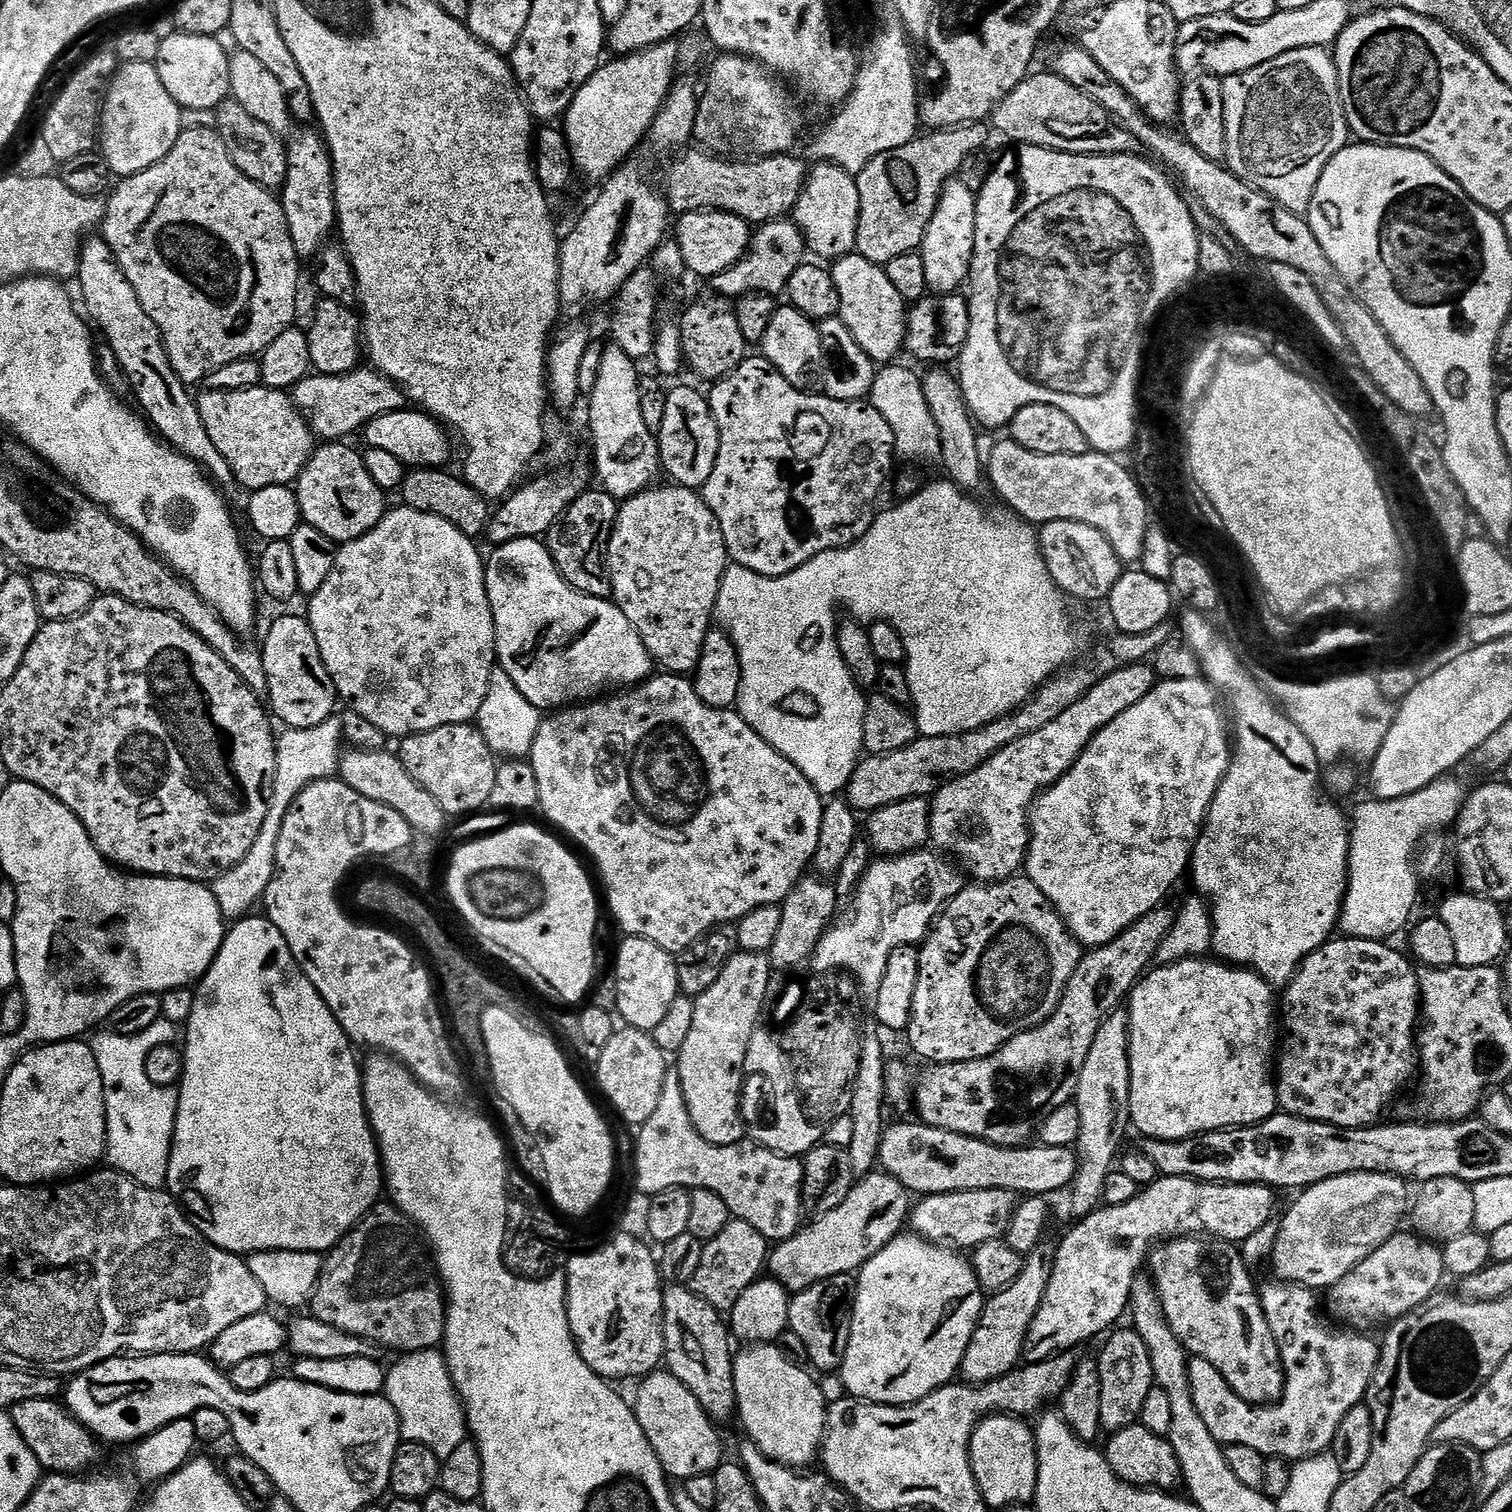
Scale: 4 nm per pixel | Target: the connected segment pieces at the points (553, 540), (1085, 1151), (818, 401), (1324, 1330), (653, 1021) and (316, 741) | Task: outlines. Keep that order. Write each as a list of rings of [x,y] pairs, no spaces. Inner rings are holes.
[[[585,490],[569,508],[561,514],[558,522],[550,526],[546,537],[548,553],[554,558],[554,566],[570,587],[591,596],[611,597],[612,583],[608,581],[608,539],[616,521],[620,504],[603,490]]]
[[[1117,1010],[1104,1019],[1098,1034],[1094,1034],[1094,1042],[1090,1046],[1090,1054],[1086,1054],[1086,1066],[1082,1066],[1082,1074],[1078,1078],[1074,1103],[1078,1106],[1078,1118],[1082,1118],[1082,1126],[1078,1126],[1078,1138],[1074,1151],[1078,1157],[1076,1177],[1070,1185],[1072,1192],[1072,1212],[1076,1218],[1089,1216],[1095,1208],[1101,1207],[1103,1187],[1106,1178],[1114,1171],[1114,1165],[1121,1155],[1120,1143],[1124,1135],[1130,1132],[1130,1058],[1128,1057],[1128,1013]]]
[[[759,354],[749,355],[729,376],[715,381],[711,388],[712,392],[707,393],[708,404],[718,422],[720,445],[718,462],[714,462],[714,474],[710,474],[710,478],[704,483],[702,495],[722,530],[731,563],[741,564],[746,570],[754,570],[754,574],[759,576],[785,576],[826,550],[847,548],[854,541],[861,540],[878,515],[876,499],[884,484],[884,472],[891,470],[892,460],[894,461],[896,439],[890,430],[890,422],[886,422],[886,418],[882,418],[882,414],[878,414],[878,410],[874,410],[868,400],[831,400],[826,395],[811,396],[811,391],[790,386],[790,382],[786,382],[782,374],[773,372],[770,362]]]
[[[1271,1282],[1259,1289],[1260,1304],[1265,1313],[1285,1312],[1292,1319],[1292,1336],[1300,1340],[1300,1373],[1297,1376],[1289,1375],[1284,1381],[1284,1394],[1274,1404],[1251,1404],[1238,1394],[1210,1366],[1210,1362],[1189,1359],[1188,1381],[1190,1382],[1190,1394],[1194,1394],[1194,1406],[1198,1406],[1198,1415],[1202,1422],[1210,1429],[1210,1434],[1221,1446],[1237,1444],[1238,1446],[1250,1446],[1250,1450],[1258,1450],[1265,1458],[1277,1456],[1289,1462],[1305,1460],[1311,1456],[1321,1456],[1329,1451],[1334,1442],[1334,1434],[1338,1430],[1338,1422],[1354,1410],[1354,1406],[1365,1403],[1368,1387],[1374,1378],[1374,1370],[1380,1361],[1380,1344],[1372,1341],[1370,1337],[1360,1330],[1343,1332],[1340,1328],[1327,1328],[1322,1317],[1316,1313],[1317,1293],[1311,1288],[1305,1288],[1302,1284],[1289,1284],[1287,1282]]]
[[[625,935],[623,939],[620,949],[616,952],[616,1008],[620,1011],[620,1016],[624,1019],[623,1023],[627,1027],[637,1028],[650,1034],[654,1030],[654,1026],[658,1026],[658,1022],[662,1022],[662,1018],[666,1018],[674,998],[681,995],[676,956],[662,950],[662,946],[658,946],[646,938]]]
[[[333,718],[318,726],[309,728],[290,728],[279,733],[276,742],[276,773],[270,778],[270,795],[268,796],[268,813],[266,822],[250,846],[250,854],[242,858],[233,868],[221,872],[210,887],[218,906],[224,911],[229,921],[235,922],[249,915],[251,904],[259,905],[264,899],[264,891],[276,873],[276,843],[282,830],[282,822],[298,794],[306,786],[319,780],[327,780],[337,775],[342,755],[343,726],[339,719]]]

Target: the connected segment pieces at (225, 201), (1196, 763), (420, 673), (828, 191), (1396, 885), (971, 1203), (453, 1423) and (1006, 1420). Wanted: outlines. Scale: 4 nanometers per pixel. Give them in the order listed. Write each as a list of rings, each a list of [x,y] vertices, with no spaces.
[[[184,128],[178,142],[170,150],[170,154],[166,154],[166,158],[154,162],[154,166],[138,174],[123,177],[107,197],[102,238],[116,256],[116,262],[126,274],[130,286],[134,286],[138,302],[142,302],[142,310],[146,310],[146,314],[154,318],[154,326],[158,326],[162,334],[164,349],[170,362],[180,381],[186,385],[199,385],[211,372],[218,370],[218,366],[226,366],[226,362],[259,357],[260,353],[266,350],[266,346],[270,346],[270,342],[278,338],[278,334],[293,327],[296,299],[300,296],[302,258],[294,250],[284,208],[269,189],[258,186],[258,182],[252,182],[250,178],[246,178],[246,174],[242,174],[242,170],[238,170],[238,166],[234,166],[234,158],[230,158],[230,150],[225,146],[219,131],[210,128]]]
[[[1197,678],[1195,680],[1160,680],[1150,690],[1150,694],[1146,694],[1146,698],[1142,698],[1142,702],[1134,702],[1134,706],[1130,706],[1130,710],[1122,710],[1122,714],[1118,714],[1118,718],[1114,718],[1114,722],[1110,722],[1100,730],[1100,733],[1084,747],[1084,753],[1078,758],[1078,762],[1074,762],[1074,766],[1061,780],[1055,780],[1049,788],[1045,788],[1036,801],[1032,804],[1030,813],[1030,835],[1028,837],[1028,850],[1026,853],[1026,875],[1028,879],[1034,882],[1034,886],[1038,886],[1038,890],[1042,890],[1042,894],[1046,894],[1046,898],[1056,907],[1056,913],[1064,920],[1064,925],[1072,932],[1072,937],[1077,940],[1085,949],[1100,948],[1103,944],[1109,944],[1114,938],[1118,938],[1122,934],[1122,930],[1126,930],[1134,922],[1138,922],[1146,914],[1150,914],[1154,909],[1161,907],[1165,903],[1164,900],[1168,896],[1168,891],[1179,882],[1185,879],[1186,873],[1189,871],[1192,862],[1192,851],[1196,845],[1196,839],[1200,837],[1200,831],[1204,829],[1204,819],[1208,817],[1208,808],[1212,804],[1214,794],[1218,790],[1218,786],[1222,782],[1222,778],[1228,772],[1228,763],[1232,761],[1234,751],[1233,745],[1230,743],[1230,728],[1226,723],[1226,716],[1220,713],[1221,701],[1218,699],[1218,693],[1207,680]]]
[[[397,506],[393,512],[392,509],[385,511],[374,530],[362,534],[362,538],[339,545],[334,570],[330,570],[330,578],[326,578],[326,582],[322,582],[322,590],[315,592],[307,601],[306,619],[314,630],[314,638],[318,638],[318,650],[322,654],[322,662],[326,662],[326,670],[334,682],[337,697],[343,703],[345,700],[344,704],[349,709],[357,711],[371,725],[384,732],[385,737],[403,738],[426,730],[438,730],[438,726],[471,724],[482,710],[482,702],[486,698],[486,690],[490,690],[490,678],[498,661],[494,614],[490,610],[490,598],[486,594],[486,560],[483,555],[480,557],[476,544],[477,541],[473,537],[462,534],[462,530],[446,522],[446,518],[438,518],[422,510]]]
[[[816,162],[790,216],[802,230],[807,251],[821,261],[835,262],[856,252],[859,213],[856,176],[837,164]]]
[[[1452,779],[1435,780],[1430,786],[1402,798],[1368,798],[1365,804],[1357,806],[1356,813],[1351,813],[1348,889],[1338,925],[1345,937],[1388,942],[1393,939],[1391,936],[1409,927],[1416,895],[1422,887],[1414,867],[1418,849],[1429,834],[1439,833],[1436,831],[1447,824],[1448,827],[1455,825],[1466,799],[1466,788]]]
[[[966,1190],[934,1194],[915,1201],[910,1212],[910,1228],[929,1244],[971,1250],[982,1246],[982,1242],[1001,1239],[1007,1233],[1017,1203],[1017,1197],[1006,1190]]]
[[[443,1351],[407,1353],[384,1374],[383,1395],[394,1406],[400,1423],[400,1435],[409,1444],[421,1444],[438,1457],[449,1456],[451,1451],[469,1435],[464,1406],[456,1392],[456,1383],[448,1372]]]
[[[993,1414],[984,1417],[974,1430],[970,1442],[970,1462],[972,1473],[978,1482],[978,1490],[989,1509],[1011,1510],[1015,1504],[1031,1505],[1036,1498],[1038,1486],[1038,1454],[1036,1453],[1036,1434],[1023,1419],[1012,1414]]]

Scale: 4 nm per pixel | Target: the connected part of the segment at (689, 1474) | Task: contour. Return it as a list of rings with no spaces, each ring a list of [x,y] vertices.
[[[667,1370],[651,1372],[636,1386],[634,1411],[638,1426],[642,1426],[650,1446],[654,1446],[654,1454],[658,1454],[665,1473],[673,1481],[683,1482],[715,1472],[722,1462],[720,1436],[716,1433],[717,1425],[702,1410],[698,1398],[694,1398],[694,1394]]]

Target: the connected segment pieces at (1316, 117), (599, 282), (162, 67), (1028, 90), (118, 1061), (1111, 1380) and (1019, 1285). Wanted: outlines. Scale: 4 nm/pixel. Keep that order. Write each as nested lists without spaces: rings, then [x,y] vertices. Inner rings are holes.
[[[1328,48],[1290,50],[1286,54],[1278,54],[1278,58],[1270,58],[1270,62],[1262,62],[1262,66],[1254,66],[1236,76],[1223,77],[1223,82],[1224,117],[1226,118],[1226,154],[1224,160],[1226,166],[1238,178],[1246,181],[1251,188],[1265,192],[1267,196],[1274,198],[1282,206],[1286,206],[1286,210],[1301,214],[1307,213],[1310,202],[1314,198],[1314,190],[1318,186],[1318,178],[1322,178],[1322,170],[1326,170],[1326,166],[1334,158],[1334,154],[1341,152],[1350,140],[1348,120],[1344,116],[1344,108],[1340,104],[1340,83],[1338,82],[1338,70],[1333,53]]]
[[[621,166],[603,181],[600,193],[596,201],[585,210],[576,224],[576,229],[567,237],[563,237],[560,246],[560,303],[588,304],[591,300],[610,301],[620,292],[623,285],[635,274],[636,271],[649,263],[650,257],[666,240],[664,231],[669,231],[670,209],[664,198],[663,191],[656,188],[636,168]]]
[[[173,31],[172,36],[165,35],[160,42],[158,58],[155,65],[162,86],[166,86],[170,98],[181,109],[206,110],[211,112],[229,99],[230,86],[230,52],[224,49],[214,36],[195,36],[185,32]]]
[[[1050,70],[1030,74],[991,114],[990,120],[1013,145],[1033,144],[1039,148],[1052,148],[1056,152],[1069,152],[1079,156],[1113,156],[1130,154],[1139,149],[1137,139],[1125,130],[1090,94],[1082,94],[1078,86],[1070,86],[1066,78],[1058,78]]]
[[[147,1028],[133,1036],[120,1036],[117,1032],[109,1031],[108,1036],[100,1036],[94,1040],[94,1051],[98,1070],[102,1074],[106,1118],[108,1119],[107,1163],[115,1171],[126,1174],[142,1186],[163,1189],[168,1183],[168,1163],[172,1153],[172,1135],[176,1129],[178,1092],[175,1087],[154,1086],[154,1082],[146,1078],[146,1058],[150,1050],[154,1050],[154,1046],[158,1043],[156,1034],[158,1034],[156,1028]]]
[[[1117,1327],[1104,1342],[1104,1349],[1101,1350],[1100,1356],[1098,1355],[1102,1382],[1100,1426],[1105,1433],[1111,1434],[1139,1421],[1142,1402],[1146,1402],[1146,1394],[1150,1394],[1156,1379],[1154,1366],[1150,1366],[1150,1350],[1146,1350],[1146,1342],[1142,1342],[1135,1328]]]
[[[1041,1242],[1036,1245],[1033,1252],[1024,1256],[1024,1265],[1014,1278],[1001,1290],[995,1293],[980,1310],[980,1321],[970,1338],[970,1346],[966,1346],[966,1354],[960,1363],[959,1375],[970,1384],[985,1384],[987,1380],[993,1380],[999,1376],[1006,1375],[1021,1363],[1024,1354],[1024,1339],[1030,1322],[1034,1322],[1034,1314],[1038,1314],[1038,1306],[1042,1306],[1042,1294],[1046,1294],[1046,1286],[1050,1286],[1050,1274],[1054,1270],[1054,1258],[1056,1257],[1056,1244]]]

